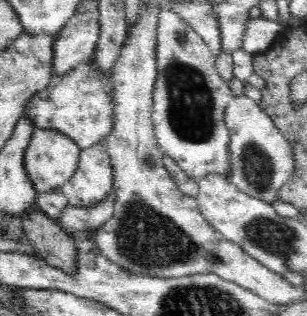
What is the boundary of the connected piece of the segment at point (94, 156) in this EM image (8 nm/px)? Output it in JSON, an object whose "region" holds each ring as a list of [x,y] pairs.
{"region":[[[104,142],[81,150],[74,176],[60,189],[75,207],[93,208],[105,201],[113,190],[113,170]]]}

